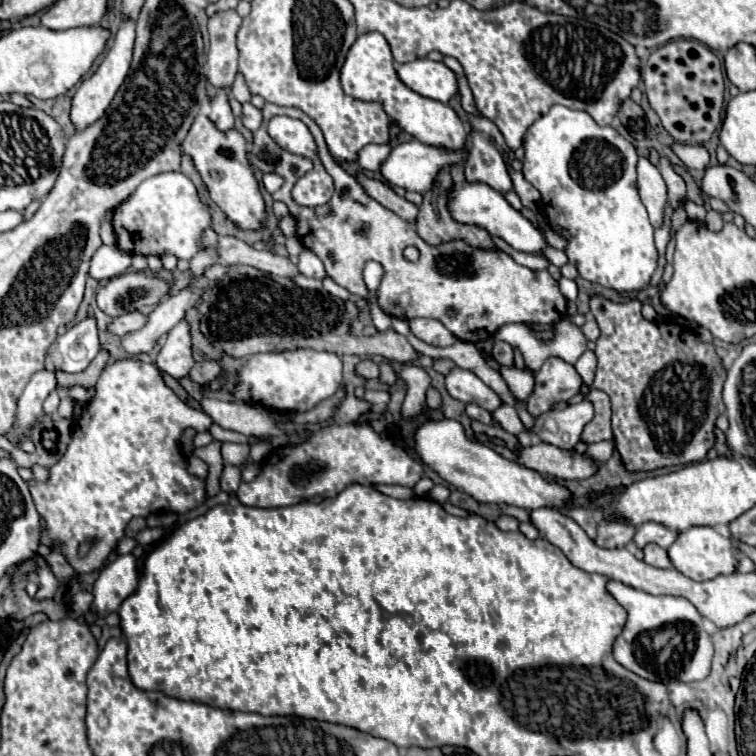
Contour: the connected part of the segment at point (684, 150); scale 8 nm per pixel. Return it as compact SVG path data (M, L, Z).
M672 143L670 149L678 155L678 159L688 167L688 169L706 169L710 155L704 149L704 145L684 145L684 143Z

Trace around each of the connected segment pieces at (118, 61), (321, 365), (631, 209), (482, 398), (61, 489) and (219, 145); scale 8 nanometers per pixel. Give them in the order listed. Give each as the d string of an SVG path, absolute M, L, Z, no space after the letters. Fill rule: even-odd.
M122 21L122 27L120 27L120 31L116 33L114 43L112 43L112 47L108 49L108 53L106 53L104 61L100 63L98 71L96 71L92 77L84 79L82 85L78 87L76 95L72 97L70 119L72 119L72 123L74 123L74 127L76 127L78 131L82 131L82 129L86 129L88 125L96 123L96 121L106 113L106 109L110 107L116 91L118 91L120 85L124 83L124 79L126 79L126 75L128 75L128 69L130 69L130 61L132 61L134 27L136 27L134 21Z
M294 349L294 351L268 351L256 353L240 369L240 385L236 395L244 401L256 401L264 407L278 411L308 411L324 399L330 399L342 381L342 361L336 353Z
M552 105L548 113L536 119L524 135L524 167L522 173L542 195L542 213L546 223L566 239L568 263L576 265L578 275L586 281L616 289L638 291L650 283L658 265L658 249L654 245L654 227L638 197L636 161L638 153L630 141L618 135L612 127L600 127L584 111L574 111L564 105Z
M454 367L444 377L444 383L446 383L446 391L462 403L474 403L486 411L492 411L502 403L500 397L488 385L484 385L472 371Z
M120 359L106 365L96 383L94 397L84 405L82 415L74 423L74 435L64 457L48 469L50 475L44 483L36 479L28 481L36 511L44 521L40 533L42 543L52 551L60 551L76 575L92 573L104 565L110 551L124 537L126 525L132 517L148 517L150 513L162 509L186 513L200 505L204 501L204 481L186 471L186 457L180 453L178 439L186 427L208 431L210 425L212 419L206 413L188 407L164 385L156 365L140 359ZM88 537L96 537L100 541L88 551L86 557L78 557L76 539Z
M198 115L182 141L182 151L194 159L194 165L206 183L212 201L226 213L226 217L242 231L258 231L266 221L266 203L254 169L248 163L246 139L238 129L220 131L206 115Z

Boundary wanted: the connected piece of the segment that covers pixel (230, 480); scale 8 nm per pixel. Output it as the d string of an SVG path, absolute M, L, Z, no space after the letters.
M224 465L224 471L220 475L220 489L226 493L234 493L238 485L240 485L240 467Z

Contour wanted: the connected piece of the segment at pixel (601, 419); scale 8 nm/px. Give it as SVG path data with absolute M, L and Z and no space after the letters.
M596 415L582 431L580 441L584 441L586 445L590 443L598 443L598 441L608 441L612 439L612 431L610 431L610 415Z

